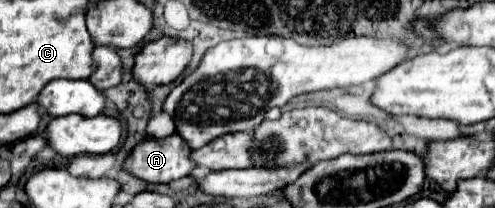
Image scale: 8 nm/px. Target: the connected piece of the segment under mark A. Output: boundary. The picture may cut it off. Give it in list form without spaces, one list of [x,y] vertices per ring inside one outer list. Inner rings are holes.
[[[178,134],[156,140],[146,138],[126,156],[122,170],[144,182],[172,182],[190,174],[196,164],[190,162],[190,148]]]

